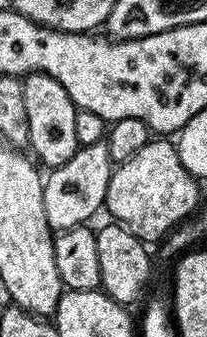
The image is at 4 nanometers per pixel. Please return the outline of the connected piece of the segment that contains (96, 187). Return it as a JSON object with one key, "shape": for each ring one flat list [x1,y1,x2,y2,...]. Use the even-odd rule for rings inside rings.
{"shape":[[101,141,90,144,87,147,79,146,78,151,64,165,53,168,45,176,42,184,42,196,44,197,44,217,48,217,48,225,51,231,67,231,73,227,81,227,89,224,90,218,99,210,103,210,106,194,108,193,108,181,112,164,108,145]]}

